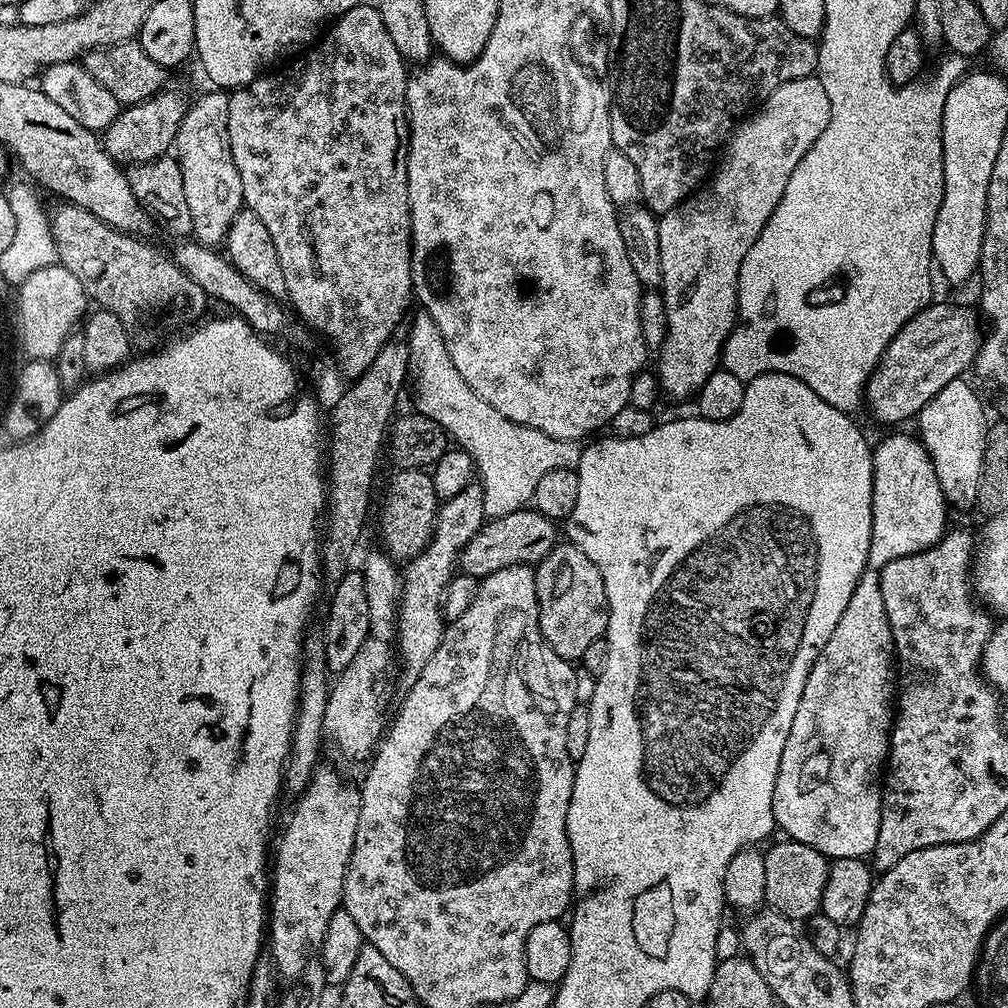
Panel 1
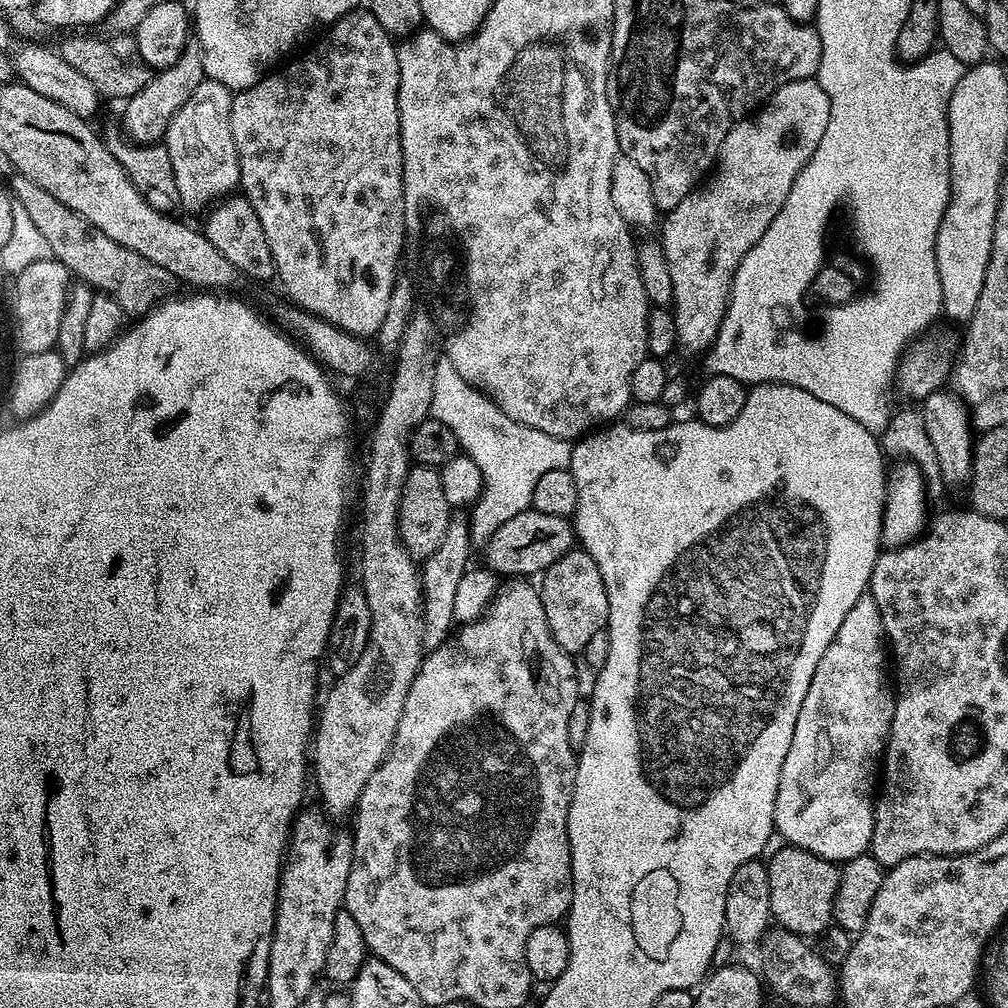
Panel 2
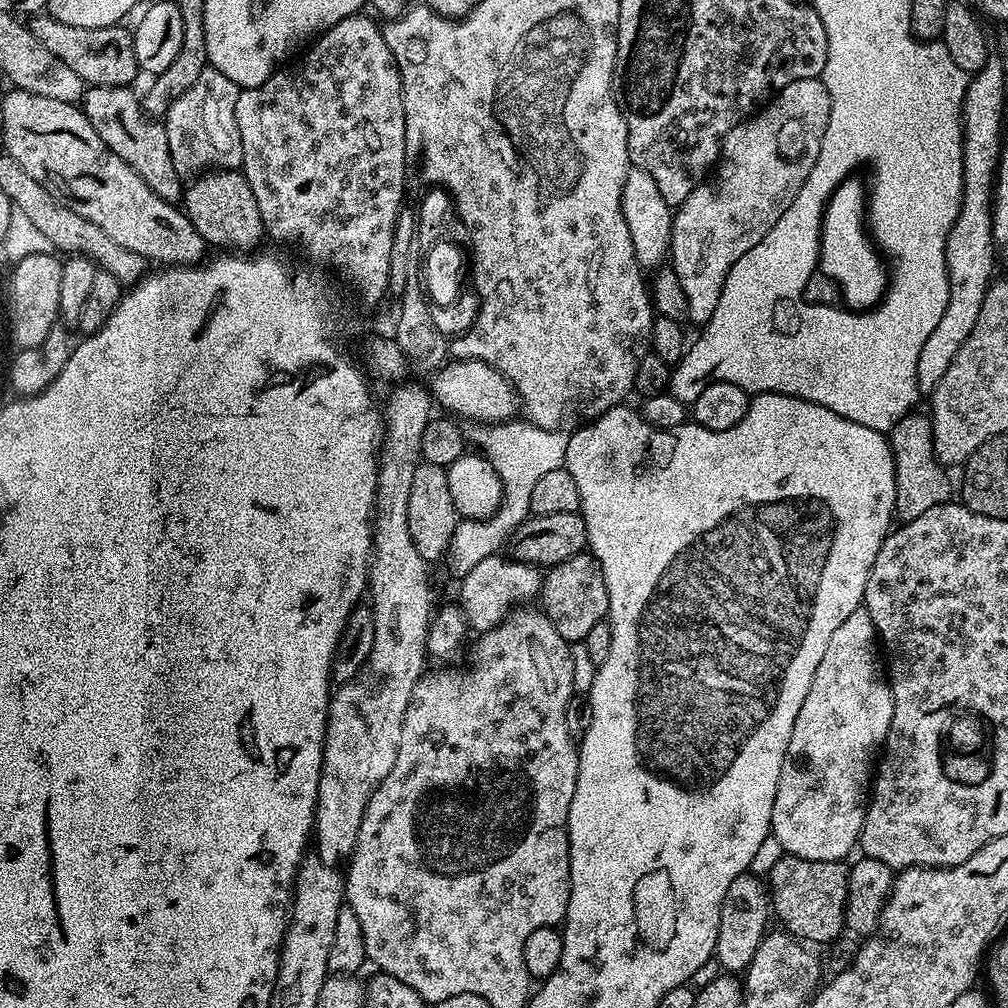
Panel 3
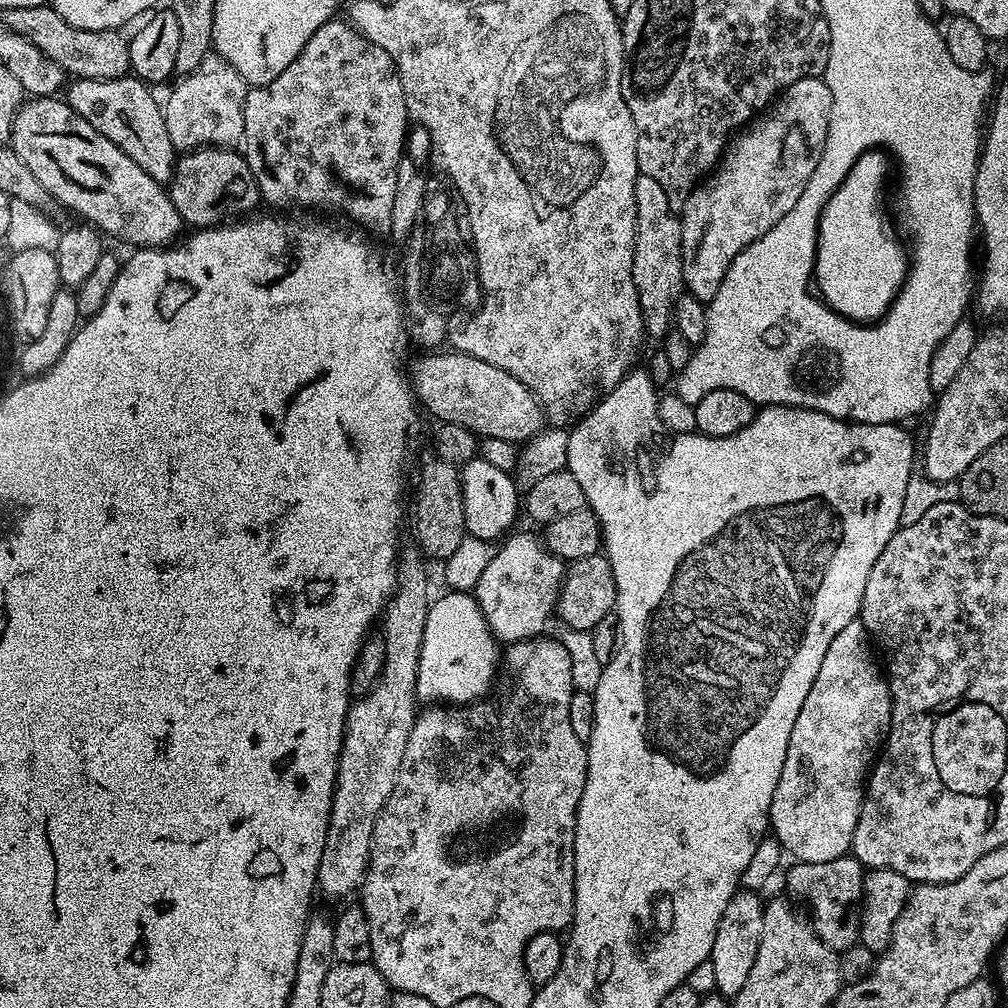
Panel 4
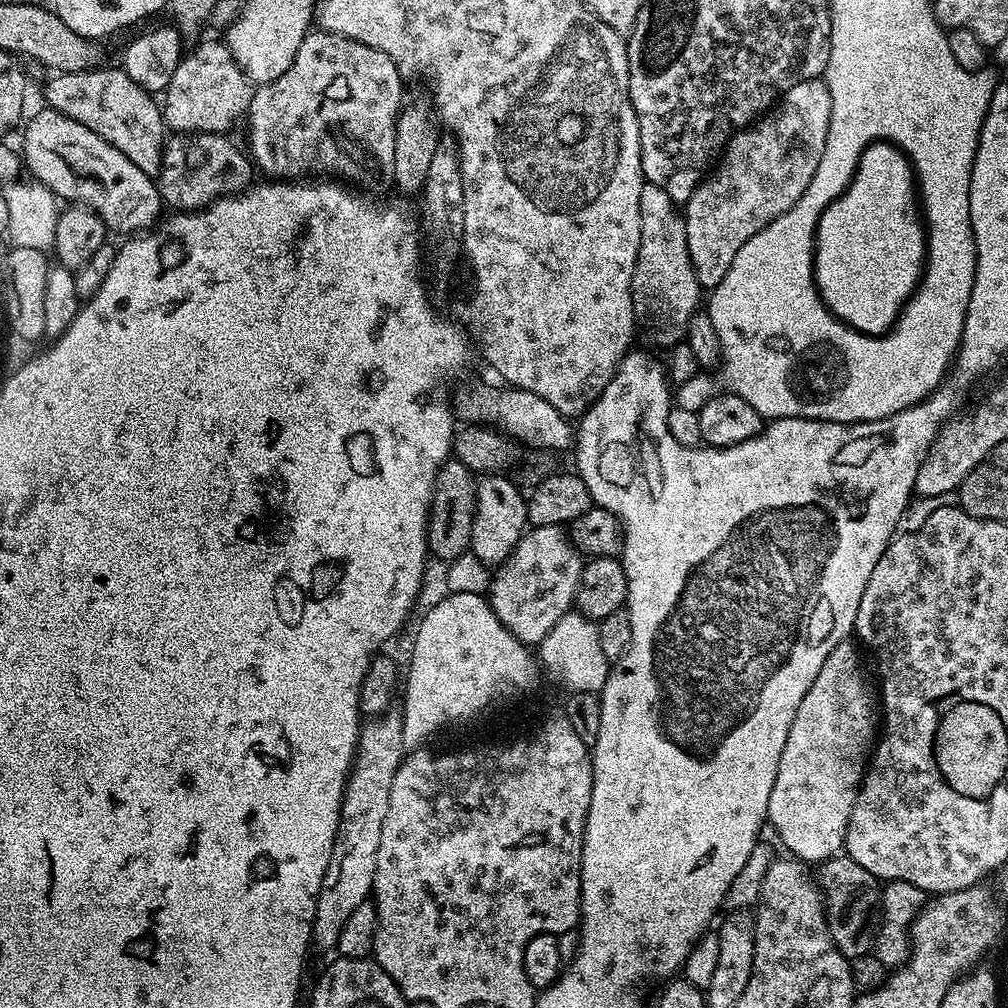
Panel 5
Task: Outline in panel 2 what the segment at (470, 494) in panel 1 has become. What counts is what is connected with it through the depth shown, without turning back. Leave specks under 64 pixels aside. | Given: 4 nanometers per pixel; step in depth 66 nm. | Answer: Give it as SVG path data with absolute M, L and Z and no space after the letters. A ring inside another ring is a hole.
M460 514L453 515L446 526L446 538L442 538L438 550L430 554L430 558L422 561L419 569L424 613L424 647L431 650L437 648L448 639L454 628L456 619L456 599L458 598L458 582L462 582L464 573L470 567L468 551L474 548L469 521Z

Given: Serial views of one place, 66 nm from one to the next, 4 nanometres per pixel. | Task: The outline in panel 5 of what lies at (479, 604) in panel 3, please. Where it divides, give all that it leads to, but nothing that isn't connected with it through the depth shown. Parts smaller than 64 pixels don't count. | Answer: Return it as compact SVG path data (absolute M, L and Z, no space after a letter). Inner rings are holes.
M561 525L529 527L504 563L495 569L486 596L499 620L515 637L529 646L539 645L546 634L575 603L576 591L582 578L585 557L572 545L572 537Z

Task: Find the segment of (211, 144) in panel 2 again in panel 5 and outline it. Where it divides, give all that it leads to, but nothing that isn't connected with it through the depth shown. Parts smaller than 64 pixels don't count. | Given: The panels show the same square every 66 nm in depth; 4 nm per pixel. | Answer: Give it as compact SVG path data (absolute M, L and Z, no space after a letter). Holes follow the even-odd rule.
M223 39L197 43L192 53L180 61L170 86L162 93L164 123L173 133L219 132L227 133L227 128L236 124L236 119L248 111L248 103L254 91L252 81L247 80L243 70L234 62L227 43Z

